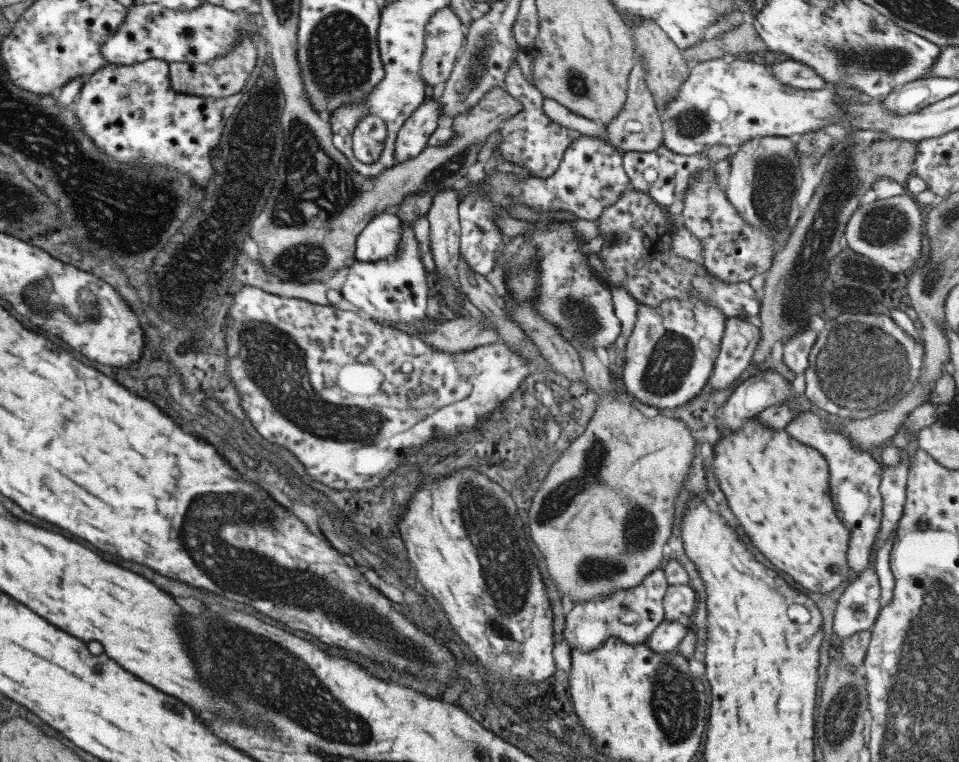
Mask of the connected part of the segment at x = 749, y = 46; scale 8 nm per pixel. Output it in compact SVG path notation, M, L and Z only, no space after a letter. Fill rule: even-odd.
M745 20L739 28L725 32L721 38L715 40L699 40L697 44L689 46L687 50L681 52L685 62L709 62L709 60L721 60L725 54L749 54L749 52L759 52L767 50L767 44L759 38L755 28L751 26L749 20Z

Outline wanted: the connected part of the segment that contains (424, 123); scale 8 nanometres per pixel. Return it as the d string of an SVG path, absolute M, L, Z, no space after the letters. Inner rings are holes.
M425 100L399 128L395 150L393 150L393 166L413 160L421 150L427 148L427 140L437 130L437 102Z

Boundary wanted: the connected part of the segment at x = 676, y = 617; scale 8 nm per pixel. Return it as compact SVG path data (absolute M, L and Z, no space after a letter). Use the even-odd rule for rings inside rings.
M669 586L663 596L663 622L679 622L687 626L689 616L695 614L695 590L689 586Z

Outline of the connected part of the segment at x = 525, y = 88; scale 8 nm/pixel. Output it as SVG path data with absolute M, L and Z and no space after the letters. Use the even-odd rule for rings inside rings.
M513 64L509 68L509 72L505 76L505 82L503 82L503 88L511 98L519 100L521 106L523 106L521 112L511 116L499 128L499 136L501 136L501 146L499 148L501 148L501 154L505 156L505 162L525 166L525 170L531 174L531 178L541 178L541 180L549 178L557 170L567 146L573 144L577 138L581 138L581 134L573 132L565 126L559 126L557 122L549 120L543 114L543 94L539 94L539 90L535 86L529 86L523 80L517 64Z

